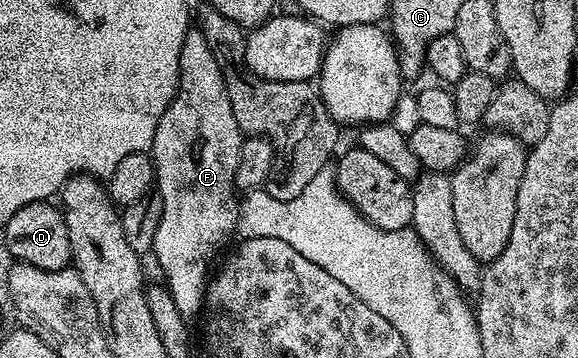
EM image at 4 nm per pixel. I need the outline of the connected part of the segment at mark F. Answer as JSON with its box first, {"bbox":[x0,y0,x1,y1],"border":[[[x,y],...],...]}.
{"bbox":[149,28,244,316],"border":[[[192,28],[181,46],[179,90],[157,124],[149,151],[155,164],[155,186],[163,205],[153,258],[159,261],[162,281],[173,296],[173,304],[177,304],[177,312],[184,316],[200,313],[209,281],[207,261],[230,234],[236,233],[239,202],[235,177],[244,137],[237,116],[233,116],[221,68],[209,44],[205,44],[205,36]]]}

